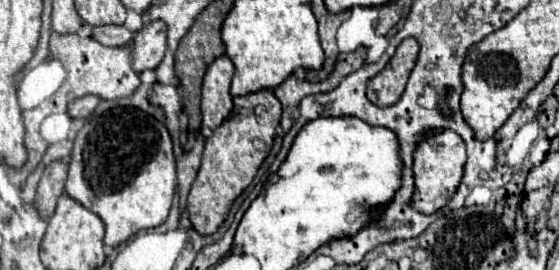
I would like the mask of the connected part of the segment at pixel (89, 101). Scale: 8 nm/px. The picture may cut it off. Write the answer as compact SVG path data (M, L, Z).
M93 95L79 97L79 99L75 99L75 101L69 105L67 115L73 117L73 119L77 119L77 117L89 117L89 115L93 113L93 109L97 107L99 101L101 101L101 99L99 99L99 97L93 97Z

